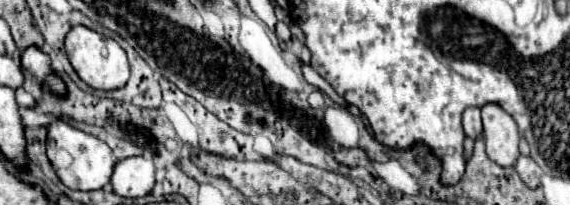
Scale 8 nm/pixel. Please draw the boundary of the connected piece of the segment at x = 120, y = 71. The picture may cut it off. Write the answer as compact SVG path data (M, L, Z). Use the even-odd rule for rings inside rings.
M83 25L71 27L69 35L65 37L65 51L77 75L93 89L103 89L103 91L119 89L129 79L129 63L123 47L115 39L105 39L101 33L89 27L83 27Z

